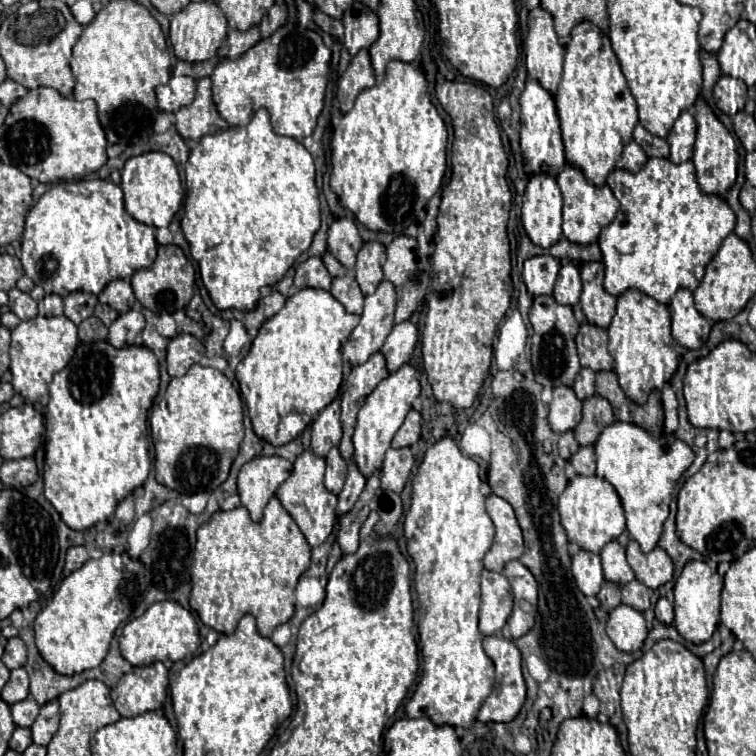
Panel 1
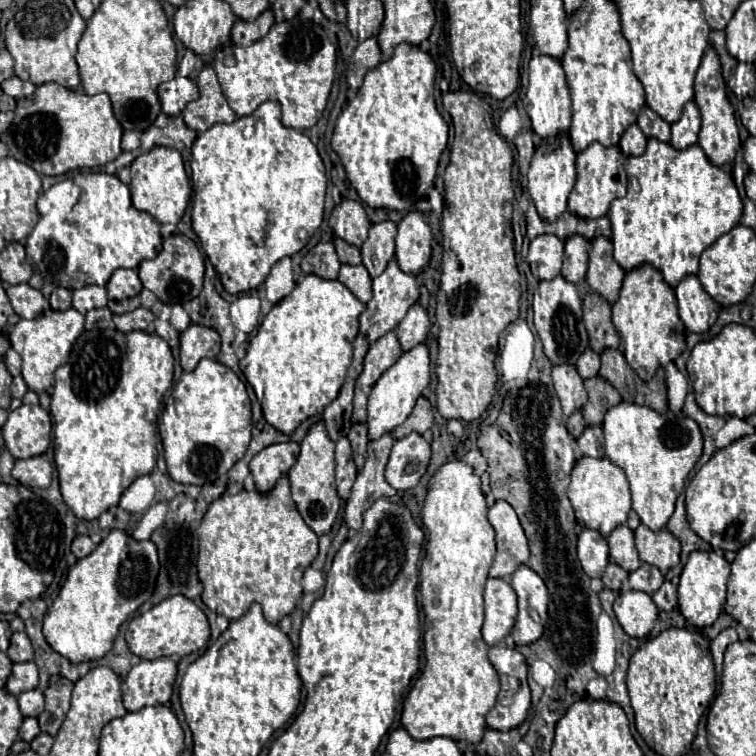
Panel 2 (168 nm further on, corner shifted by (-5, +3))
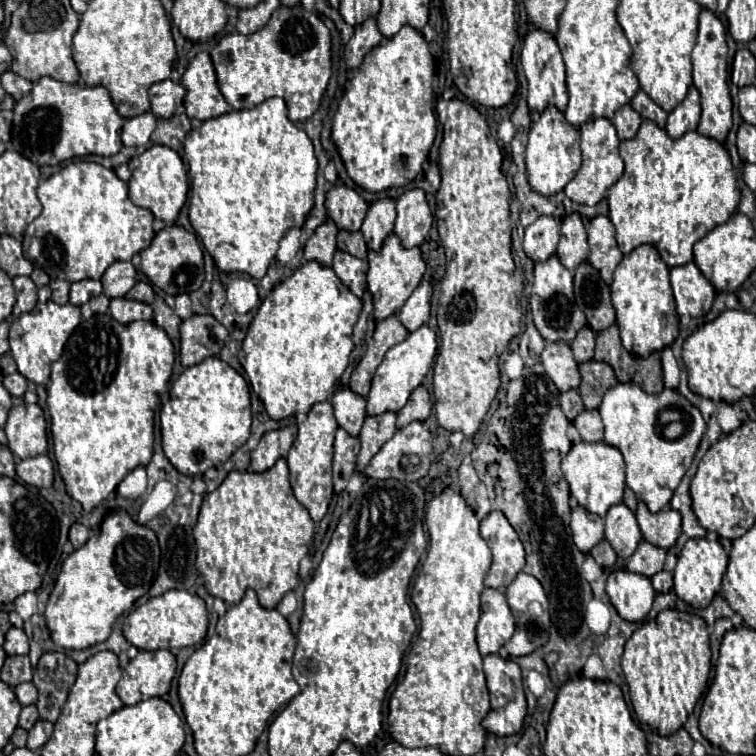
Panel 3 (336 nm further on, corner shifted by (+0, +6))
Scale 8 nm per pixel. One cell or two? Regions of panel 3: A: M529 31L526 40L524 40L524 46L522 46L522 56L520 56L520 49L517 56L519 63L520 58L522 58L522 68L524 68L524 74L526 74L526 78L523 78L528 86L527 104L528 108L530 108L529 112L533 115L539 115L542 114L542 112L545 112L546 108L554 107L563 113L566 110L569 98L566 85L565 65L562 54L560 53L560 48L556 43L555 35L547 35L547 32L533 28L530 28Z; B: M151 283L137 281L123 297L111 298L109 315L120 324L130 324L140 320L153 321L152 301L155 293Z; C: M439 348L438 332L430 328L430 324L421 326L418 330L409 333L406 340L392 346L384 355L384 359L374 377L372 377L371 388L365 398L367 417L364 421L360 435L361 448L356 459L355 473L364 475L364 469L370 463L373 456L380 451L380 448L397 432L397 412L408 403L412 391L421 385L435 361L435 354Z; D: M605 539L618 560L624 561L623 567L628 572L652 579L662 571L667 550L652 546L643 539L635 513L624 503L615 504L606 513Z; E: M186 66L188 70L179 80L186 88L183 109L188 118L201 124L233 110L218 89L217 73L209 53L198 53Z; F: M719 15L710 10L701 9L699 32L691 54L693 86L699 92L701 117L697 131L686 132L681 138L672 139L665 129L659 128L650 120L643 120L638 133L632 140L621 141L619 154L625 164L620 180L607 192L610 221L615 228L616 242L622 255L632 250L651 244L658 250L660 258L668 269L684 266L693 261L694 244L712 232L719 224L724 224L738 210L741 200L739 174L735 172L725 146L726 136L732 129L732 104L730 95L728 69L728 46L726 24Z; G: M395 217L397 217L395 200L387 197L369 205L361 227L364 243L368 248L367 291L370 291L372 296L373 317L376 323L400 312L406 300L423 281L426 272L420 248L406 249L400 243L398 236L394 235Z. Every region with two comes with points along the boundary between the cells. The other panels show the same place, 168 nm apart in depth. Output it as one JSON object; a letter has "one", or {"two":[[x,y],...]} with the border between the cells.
{"A":"one","B":{"two":[[122,297],[136,299],[150,305]]},"C":{"two":[[396,413],[385,411],[377,415],[367,416]]},"D":{"two":[[643,539],[633,552],[623,560]]},"E":"one","F":{"two":[[697,130],[701,135],[712,137],[723,143]]},"G":{"two":[[392,232],[377,250],[370,249],[368,251]]}}

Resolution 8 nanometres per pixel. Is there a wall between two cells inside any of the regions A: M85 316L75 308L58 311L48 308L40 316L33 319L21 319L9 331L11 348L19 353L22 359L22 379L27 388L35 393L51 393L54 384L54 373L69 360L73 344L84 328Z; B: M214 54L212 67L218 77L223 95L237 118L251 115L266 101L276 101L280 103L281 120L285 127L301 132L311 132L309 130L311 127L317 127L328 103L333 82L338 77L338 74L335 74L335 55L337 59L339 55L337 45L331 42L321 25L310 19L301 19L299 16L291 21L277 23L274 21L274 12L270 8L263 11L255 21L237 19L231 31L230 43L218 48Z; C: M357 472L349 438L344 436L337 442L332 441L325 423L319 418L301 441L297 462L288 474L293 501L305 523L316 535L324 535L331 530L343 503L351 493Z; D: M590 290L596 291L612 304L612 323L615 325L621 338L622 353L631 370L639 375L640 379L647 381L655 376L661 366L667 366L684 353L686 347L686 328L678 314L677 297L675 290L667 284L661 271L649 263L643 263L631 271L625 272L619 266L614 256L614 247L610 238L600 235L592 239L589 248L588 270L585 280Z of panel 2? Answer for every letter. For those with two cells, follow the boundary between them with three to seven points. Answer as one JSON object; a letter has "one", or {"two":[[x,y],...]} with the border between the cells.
{"A":"one","B":{"two":[[276,22],[264,35],[248,45],[241,46],[230,41]]},"C":{"two":[[336,442],[333,449],[335,460],[334,479],[338,497],[343,502]]},"D":{"two":[[625,272],[619,294],[612,304]]}}

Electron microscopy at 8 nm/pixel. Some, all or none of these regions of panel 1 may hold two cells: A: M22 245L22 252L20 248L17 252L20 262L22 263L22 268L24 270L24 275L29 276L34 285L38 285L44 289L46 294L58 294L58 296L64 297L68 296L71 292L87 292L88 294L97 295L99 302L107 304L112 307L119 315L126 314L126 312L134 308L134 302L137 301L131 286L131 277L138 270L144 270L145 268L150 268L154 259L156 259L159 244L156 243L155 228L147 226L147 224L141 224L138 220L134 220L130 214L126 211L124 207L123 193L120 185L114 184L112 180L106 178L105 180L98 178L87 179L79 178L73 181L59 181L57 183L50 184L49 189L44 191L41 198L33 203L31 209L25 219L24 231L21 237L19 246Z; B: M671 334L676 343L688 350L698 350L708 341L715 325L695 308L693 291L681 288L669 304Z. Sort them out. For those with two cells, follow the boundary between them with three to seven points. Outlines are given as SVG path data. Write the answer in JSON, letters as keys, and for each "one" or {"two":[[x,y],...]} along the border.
{"A":{"two":[[130,279],[128,277],[112,279],[97,295]]},"B":"one"}

